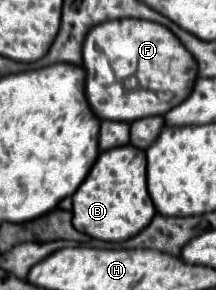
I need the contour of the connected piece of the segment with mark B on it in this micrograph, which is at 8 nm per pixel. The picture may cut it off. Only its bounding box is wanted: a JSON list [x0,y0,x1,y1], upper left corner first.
[73,145,155,241]

